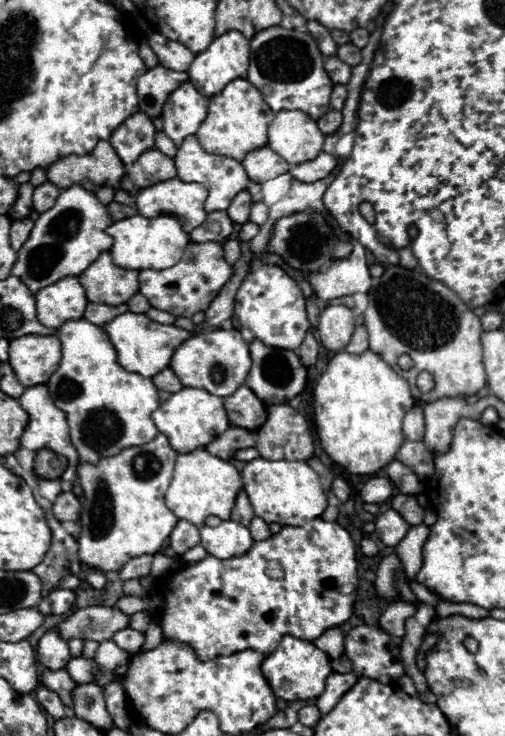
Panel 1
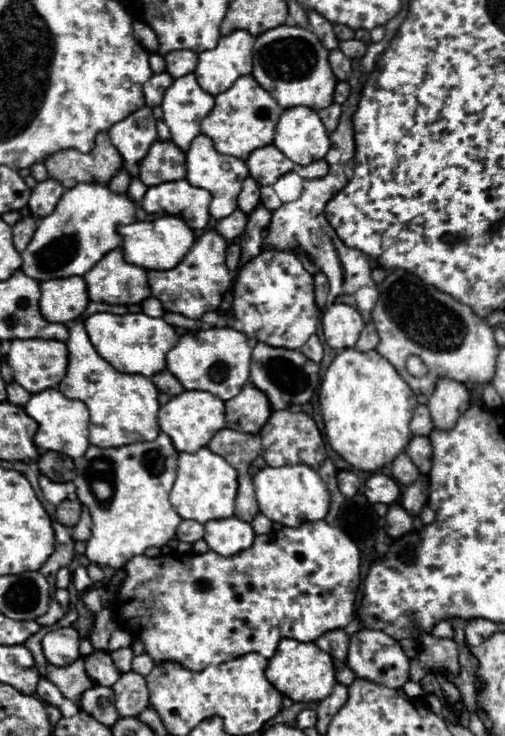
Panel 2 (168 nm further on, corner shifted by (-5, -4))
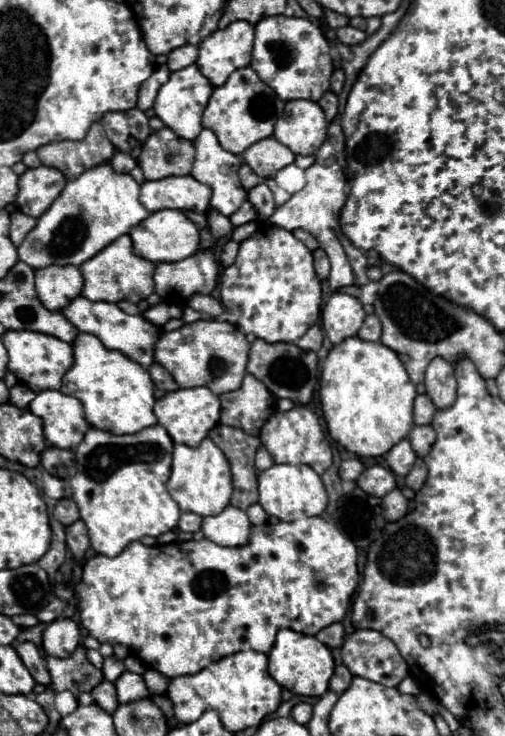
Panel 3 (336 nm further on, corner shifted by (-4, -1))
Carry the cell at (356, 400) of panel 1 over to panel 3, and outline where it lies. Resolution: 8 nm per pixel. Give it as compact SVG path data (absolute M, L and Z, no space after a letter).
M349 337L335 345L321 367L319 395L329 435L359 457L385 455L413 427L415 385L397 353L383 343Z

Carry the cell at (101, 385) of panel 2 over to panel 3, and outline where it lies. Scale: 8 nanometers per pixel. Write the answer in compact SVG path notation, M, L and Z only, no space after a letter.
M79 333L73 351L75 363L63 377L61 393L77 397L83 403L85 417L91 427L113 435L127 435L157 423L153 413L153 381L141 365L125 357L121 351L107 349L95 335L89 333Z

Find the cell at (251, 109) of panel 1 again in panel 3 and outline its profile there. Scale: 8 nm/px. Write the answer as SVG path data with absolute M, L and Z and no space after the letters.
M243 67L233 71L225 85L215 87L203 111L203 127L215 131L225 151L241 155L253 143L273 135L275 119L281 117L283 107L285 107L285 101L281 101L277 93L269 85L265 85L251 67Z

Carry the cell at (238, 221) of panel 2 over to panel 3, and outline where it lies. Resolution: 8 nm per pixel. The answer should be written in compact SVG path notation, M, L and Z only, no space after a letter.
M245 201L241 207L239 207L239 211L233 215L233 217L229 217L231 219L231 223L233 223L233 227L237 227L237 225L243 225L243 223L249 223L249 221L257 221L257 211L255 211L255 207L249 203L249 201Z

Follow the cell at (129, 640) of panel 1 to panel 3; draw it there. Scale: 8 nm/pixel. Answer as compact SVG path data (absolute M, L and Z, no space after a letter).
M107 657L103 661L103 669L101 671L103 671L103 675L105 675L107 681L115 681L125 671L125 667L123 667L123 661L119 661L115 657Z

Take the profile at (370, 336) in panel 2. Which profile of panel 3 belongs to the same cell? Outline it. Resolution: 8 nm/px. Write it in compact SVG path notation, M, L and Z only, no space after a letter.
M367 315L363 327L359 329L359 337L365 341L379 341L381 337L381 321L375 315Z

